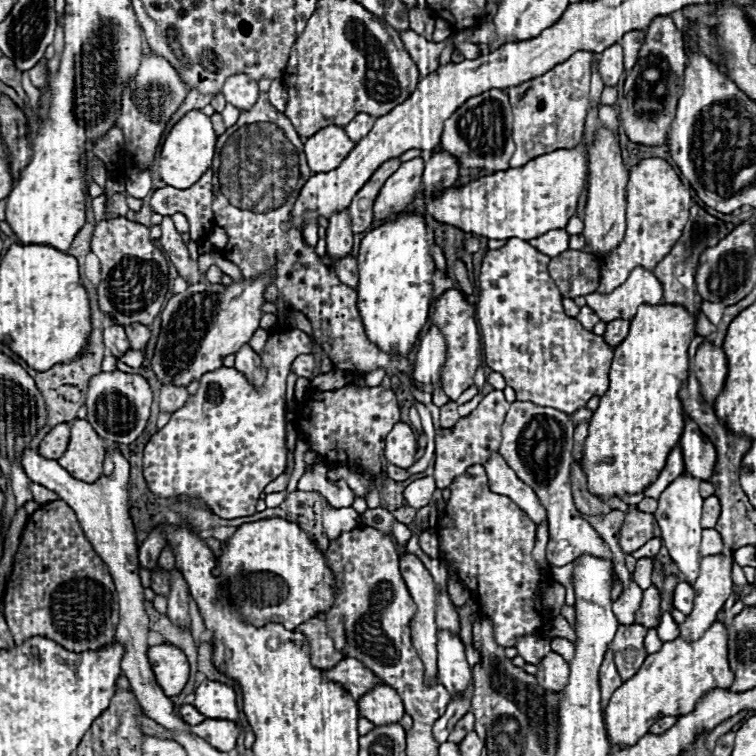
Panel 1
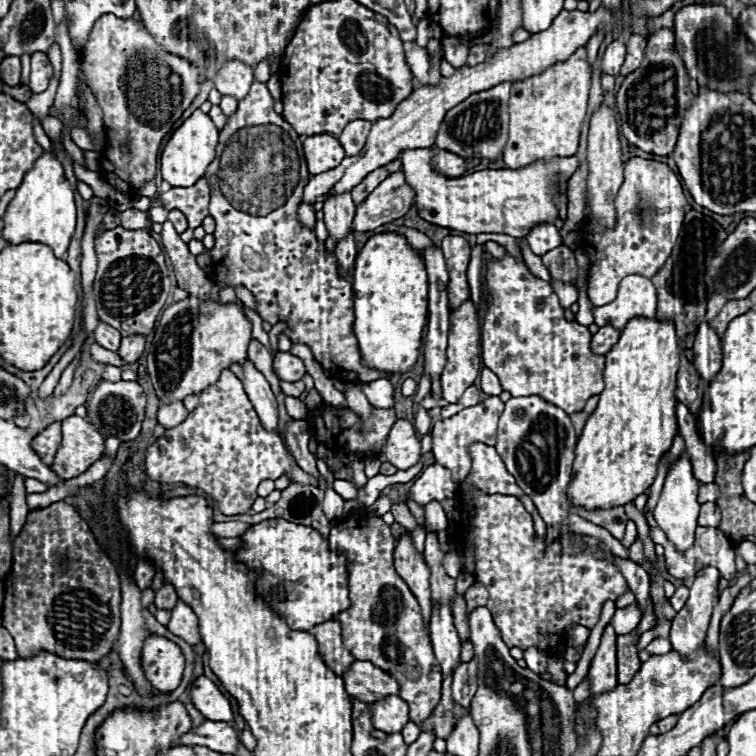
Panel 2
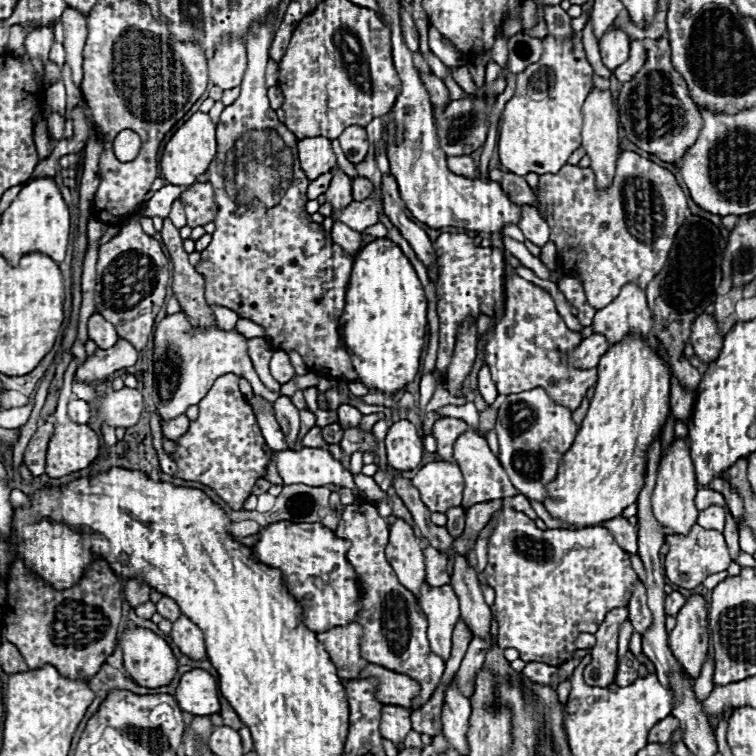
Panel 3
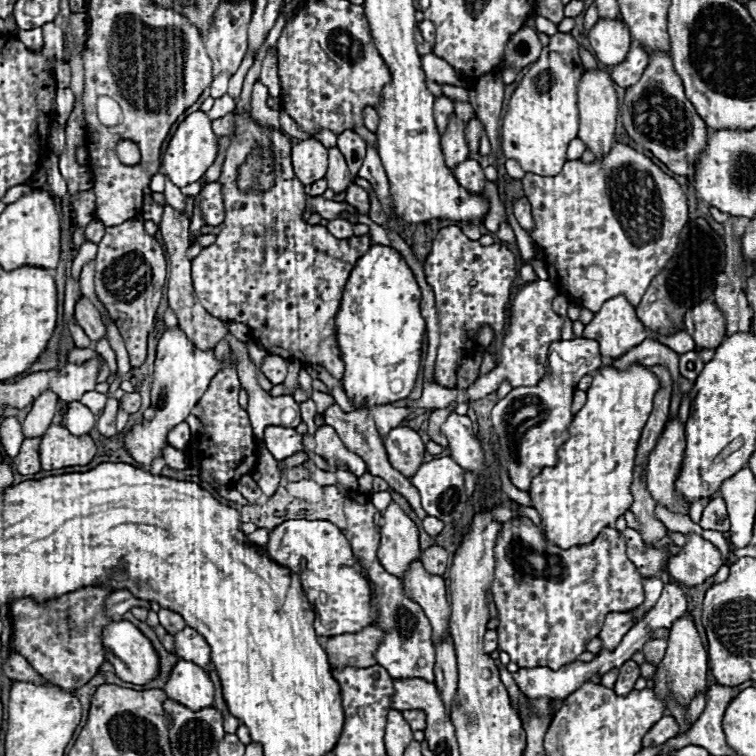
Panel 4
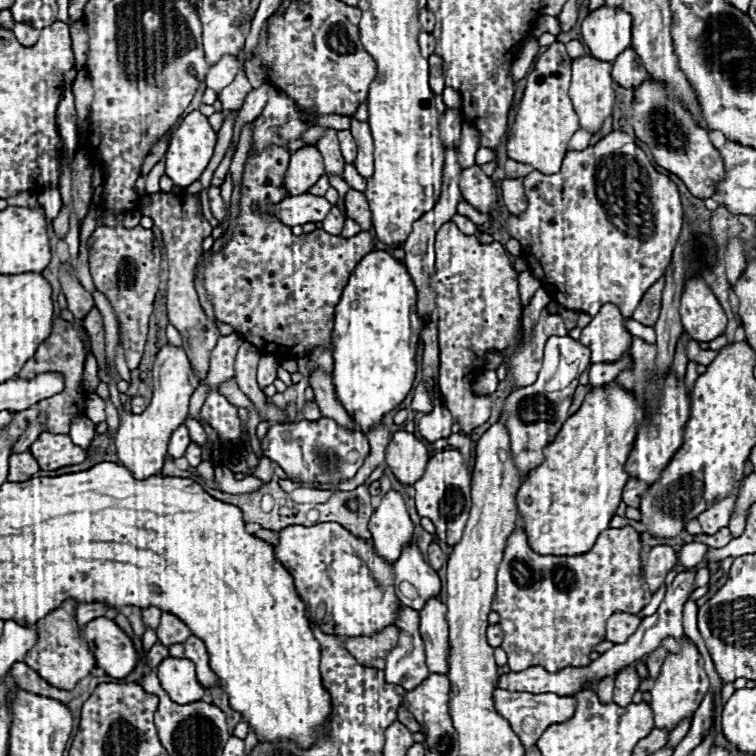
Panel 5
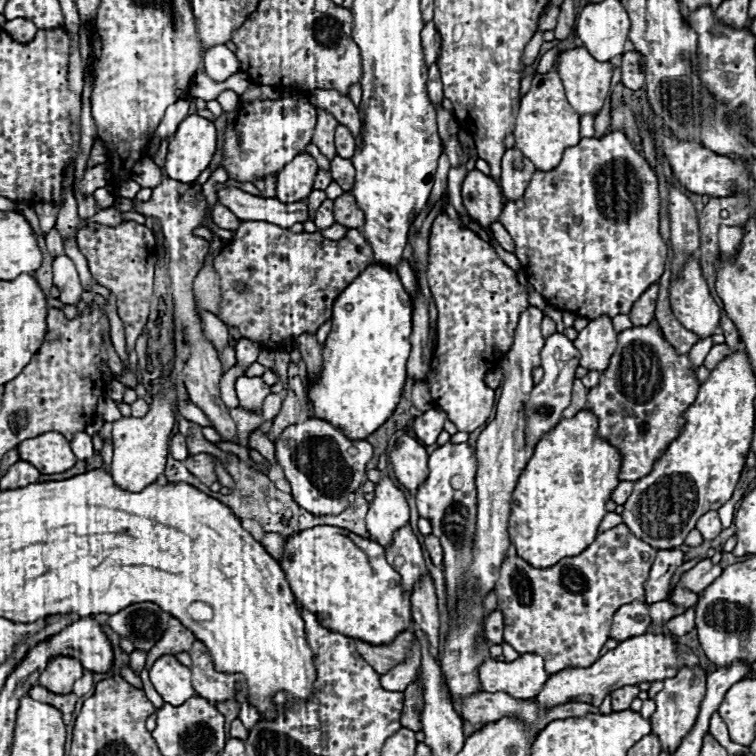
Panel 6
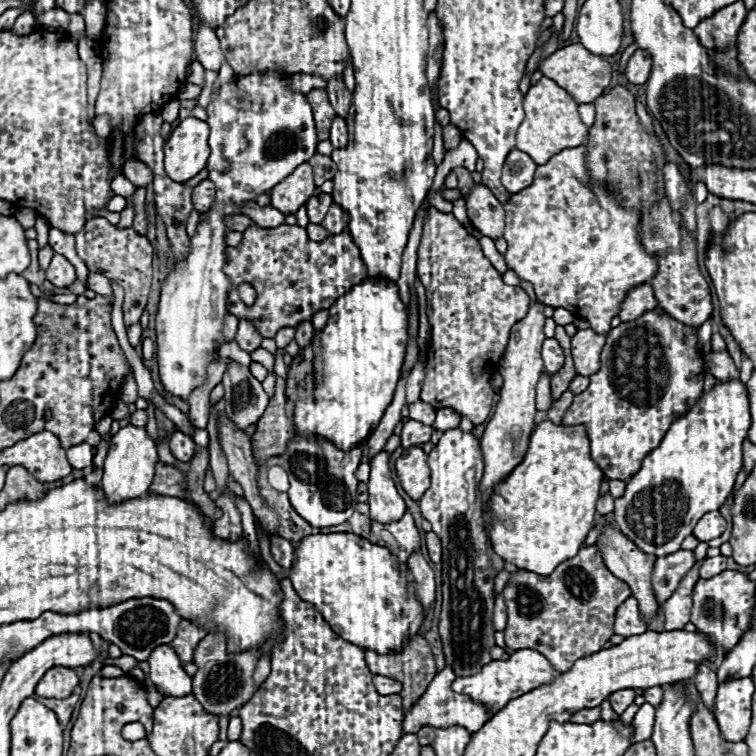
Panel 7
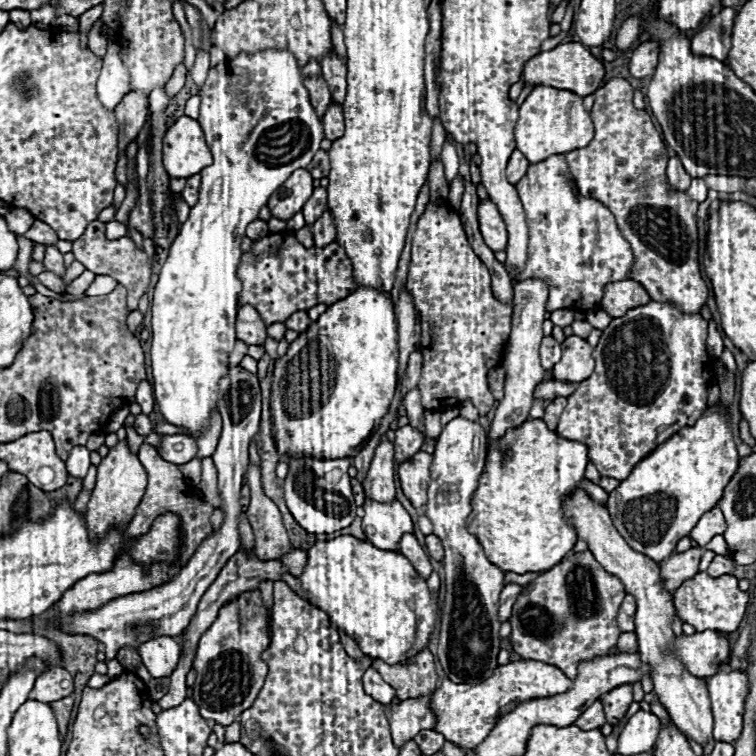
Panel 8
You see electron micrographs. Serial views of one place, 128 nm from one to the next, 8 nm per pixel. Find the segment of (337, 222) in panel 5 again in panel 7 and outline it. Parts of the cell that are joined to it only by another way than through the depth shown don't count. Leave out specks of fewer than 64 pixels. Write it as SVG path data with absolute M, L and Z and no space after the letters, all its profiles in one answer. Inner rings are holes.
M320 194L320 196L312 196L308 202L306 202L306 208L308 208L308 218L312 224L320 224L328 212L332 204L332 198L330 194Z

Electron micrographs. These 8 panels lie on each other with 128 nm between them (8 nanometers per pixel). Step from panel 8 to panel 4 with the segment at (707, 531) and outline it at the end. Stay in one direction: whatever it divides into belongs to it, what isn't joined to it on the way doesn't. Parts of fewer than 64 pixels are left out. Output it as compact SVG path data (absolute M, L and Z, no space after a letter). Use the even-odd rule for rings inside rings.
M712 498L708 506L702 512L702 520L698 522L704 530L718 530L718 532L728 532L730 530L730 520L726 514L726 506L722 498Z

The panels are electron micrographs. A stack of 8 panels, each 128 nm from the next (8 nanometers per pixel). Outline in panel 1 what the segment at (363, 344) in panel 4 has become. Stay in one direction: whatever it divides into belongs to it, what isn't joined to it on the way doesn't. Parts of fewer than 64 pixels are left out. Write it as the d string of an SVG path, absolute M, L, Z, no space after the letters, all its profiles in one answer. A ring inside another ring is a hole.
M400 214L396 220L382 224L380 228L368 232L362 238L358 252L358 286L356 286L358 310L368 340L390 356L408 356L414 342L418 340L422 326L428 320L428 310L432 302L432 272L434 272L434 260L430 256L430 238L432 234L428 232L424 218L416 214Z

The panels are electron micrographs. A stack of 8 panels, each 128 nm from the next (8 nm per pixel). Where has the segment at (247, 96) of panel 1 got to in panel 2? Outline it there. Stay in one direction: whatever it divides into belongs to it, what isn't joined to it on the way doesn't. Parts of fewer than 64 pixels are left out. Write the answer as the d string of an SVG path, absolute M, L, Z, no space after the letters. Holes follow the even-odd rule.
M226 60L214 76L214 86L218 88L220 94L242 100L242 96L246 96L246 92L250 90L252 80L254 80L252 66L244 64L242 60Z

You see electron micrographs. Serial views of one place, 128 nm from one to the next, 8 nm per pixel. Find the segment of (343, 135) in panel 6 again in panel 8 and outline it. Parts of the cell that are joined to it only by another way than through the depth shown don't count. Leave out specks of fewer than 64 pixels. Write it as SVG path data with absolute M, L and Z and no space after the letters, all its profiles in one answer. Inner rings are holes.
M330 104L324 118L324 132L326 132L326 138L328 140L336 140L344 134L344 116L342 116L342 106L340 104Z

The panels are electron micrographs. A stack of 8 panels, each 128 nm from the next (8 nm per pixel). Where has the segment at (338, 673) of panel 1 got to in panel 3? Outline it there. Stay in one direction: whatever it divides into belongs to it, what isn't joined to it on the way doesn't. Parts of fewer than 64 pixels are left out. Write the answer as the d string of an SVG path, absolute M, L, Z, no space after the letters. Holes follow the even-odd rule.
M368 664L360 676L378 676L380 686L378 686L378 700L382 704L396 704L396 706L404 706L412 708L412 700L420 694L420 684L408 676L390 672L382 666L376 664Z

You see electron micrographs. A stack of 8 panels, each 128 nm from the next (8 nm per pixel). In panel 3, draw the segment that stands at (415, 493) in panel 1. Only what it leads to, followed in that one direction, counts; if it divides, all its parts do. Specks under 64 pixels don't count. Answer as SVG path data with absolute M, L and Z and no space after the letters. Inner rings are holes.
M430 462L418 470L418 474L412 478L412 484L420 490L422 502L430 512L446 512L448 508L460 506L462 502L464 478L456 462Z

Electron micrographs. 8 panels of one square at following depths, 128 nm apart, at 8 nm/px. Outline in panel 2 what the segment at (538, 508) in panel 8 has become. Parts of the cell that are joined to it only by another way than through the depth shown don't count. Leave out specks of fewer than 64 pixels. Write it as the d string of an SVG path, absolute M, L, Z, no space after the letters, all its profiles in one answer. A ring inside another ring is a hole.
M634 318L626 324L620 340L606 354L604 390L596 410L586 420L576 444L572 480L566 488L568 508L616 508L630 504L654 482L658 460L672 446L676 424L676 372L680 348L674 324Z

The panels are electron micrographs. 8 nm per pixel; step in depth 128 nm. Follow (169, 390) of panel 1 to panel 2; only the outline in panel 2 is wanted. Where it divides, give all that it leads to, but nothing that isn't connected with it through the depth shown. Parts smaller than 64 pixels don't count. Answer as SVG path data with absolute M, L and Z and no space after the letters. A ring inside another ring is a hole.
M164 404L158 410L158 424L162 424L164 428L176 428L186 420L186 416L188 410L184 408L184 404Z

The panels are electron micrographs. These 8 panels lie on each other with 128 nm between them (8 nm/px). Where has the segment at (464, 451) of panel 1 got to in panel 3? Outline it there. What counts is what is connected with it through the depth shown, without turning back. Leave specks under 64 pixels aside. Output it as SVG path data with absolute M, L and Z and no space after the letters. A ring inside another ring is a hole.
M486 408L480 414L480 430L494 430L494 420L496 420L496 410ZM448 418L448 420L438 420L434 424L434 432L432 436L438 442L438 456L442 460L452 460L452 446L454 440L460 436L460 432L464 432L466 428L470 428L466 422L458 420L458 418Z

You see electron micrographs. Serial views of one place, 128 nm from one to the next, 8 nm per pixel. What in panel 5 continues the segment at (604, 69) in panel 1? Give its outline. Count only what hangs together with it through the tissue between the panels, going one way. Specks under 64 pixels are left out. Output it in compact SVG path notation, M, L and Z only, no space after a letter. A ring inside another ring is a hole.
M600 6L582 22L582 38L590 54L602 62L614 62L618 54L630 48L632 18L622 8Z

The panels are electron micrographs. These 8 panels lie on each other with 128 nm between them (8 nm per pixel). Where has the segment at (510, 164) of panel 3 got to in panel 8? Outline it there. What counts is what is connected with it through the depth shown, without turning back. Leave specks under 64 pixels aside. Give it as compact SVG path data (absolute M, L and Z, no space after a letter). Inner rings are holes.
M536 86L518 110L516 122L516 148L534 164L552 154L566 154L584 148L594 138L590 112L582 106L582 96L570 90L556 90Z

